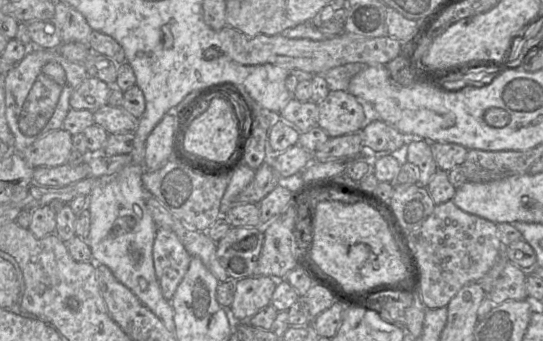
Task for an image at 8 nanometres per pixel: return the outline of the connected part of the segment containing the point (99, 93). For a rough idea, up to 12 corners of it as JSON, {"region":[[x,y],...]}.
{"region":[[88,76],[70,107],[95,112],[108,104],[111,87]]}

